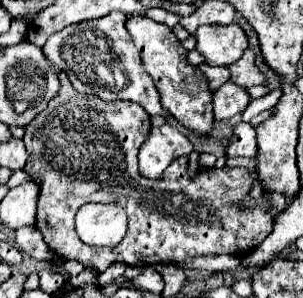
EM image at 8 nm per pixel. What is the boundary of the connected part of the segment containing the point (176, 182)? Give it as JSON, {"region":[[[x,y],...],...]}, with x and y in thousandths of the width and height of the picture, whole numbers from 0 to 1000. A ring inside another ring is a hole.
{"region":[[[195,245],[201,299],[168,332],[162,359],[129,379],[83,426],[83,493],[96,513],[96,547],[83,574],[109,594],[135,601],[135,654],[122,681],[122,762],[142,782],[149,815],[215,869],[248,869],[281,896],[340,916],[366,883],[413,883],[439,896],[492,896],[531,876],[551,883],[604,883],[650,856],[776,856],[809,862],[828,849],[901,762],[908,728],[947,695],[947,661],[927,648],[875,641],[888,695],[861,695],[822,654],[842,601],[855,601],[848,574],[822,574],[809,560],[736,560],[736,567],[663,567],[650,601],[624,601],[617,587],[617,527],[578,534],[558,567],[545,567],[531,601],[479,601],[452,574],[446,540],[446,460],[465,460],[465,433],[498,426],[492,386],[479,366],[432,339],[340,339],[327,326],[287,326],[254,312],[221,245]],[[393,674],[426,728],[426,775],[406,815],[380,836],[353,829],[300,829],[281,822],[248,775],[248,715],[281,681],[366,681]]]}

